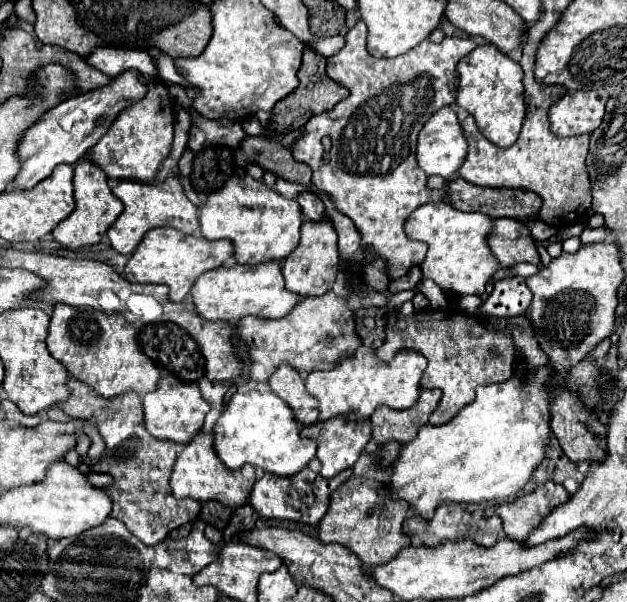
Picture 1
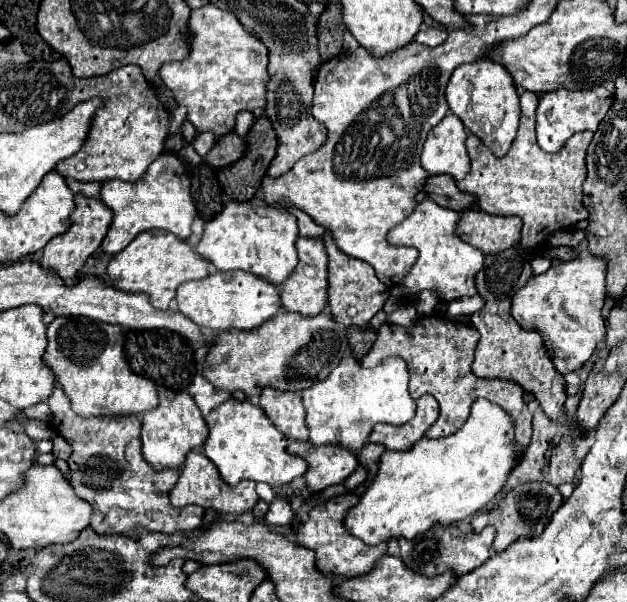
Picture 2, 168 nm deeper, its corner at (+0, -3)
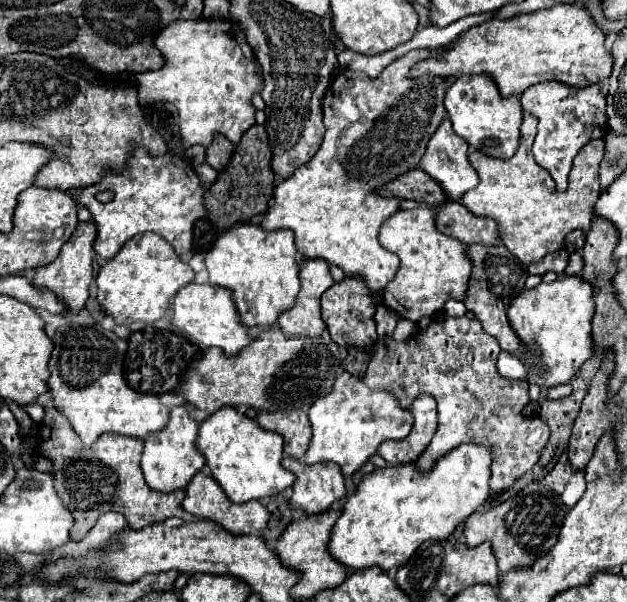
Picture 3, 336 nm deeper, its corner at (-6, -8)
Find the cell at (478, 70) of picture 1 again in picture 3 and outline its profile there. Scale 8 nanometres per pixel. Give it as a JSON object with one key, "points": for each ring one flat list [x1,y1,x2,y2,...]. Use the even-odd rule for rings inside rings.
{"points":[[461,75,447,89,445,109,457,135,461,135,473,149,497,159,509,159,519,145,519,127,523,107,519,99,503,99,495,81,489,75]]}

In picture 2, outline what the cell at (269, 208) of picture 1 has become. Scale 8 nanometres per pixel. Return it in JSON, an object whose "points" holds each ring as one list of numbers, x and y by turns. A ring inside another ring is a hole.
{"points":[[261,196,247,202,227,200,223,210,205,224,205,234,197,244,197,254,217,270,243,270,281,286,297,266,297,220,283,208,269,206]]}

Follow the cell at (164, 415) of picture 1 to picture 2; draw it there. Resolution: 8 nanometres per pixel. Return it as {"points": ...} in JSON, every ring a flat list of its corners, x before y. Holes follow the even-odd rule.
{"points":[[167,388,159,390,159,406,151,412,145,412,141,418,141,444,143,458,155,470,183,468,185,458,191,450,201,448,207,436,207,424,195,406,195,400,187,392,173,392]]}

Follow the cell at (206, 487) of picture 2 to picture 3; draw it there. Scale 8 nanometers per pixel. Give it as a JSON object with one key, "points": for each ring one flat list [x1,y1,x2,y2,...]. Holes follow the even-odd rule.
{"points":[[199,471,191,479,191,483,187,485,185,499,183,499,181,505,183,505,185,511,189,511,193,515,199,515,199,517,205,517,205,519,211,519,211,521,223,525,233,535,249,535,249,533,261,531,261,529,267,527,267,521,269,521,267,509,257,499,247,501,247,503,231,503,227,499,227,495,223,493,223,489,219,487,219,483,211,475,205,475,203,471]]}

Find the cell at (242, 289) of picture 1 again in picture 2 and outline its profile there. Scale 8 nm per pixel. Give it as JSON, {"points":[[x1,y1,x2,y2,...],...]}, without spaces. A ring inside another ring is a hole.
{"points":[[215,272,203,280,193,280,177,288,177,310,193,320,199,328,209,330,253,330,267,322,279,308,279,288,249,272]]}

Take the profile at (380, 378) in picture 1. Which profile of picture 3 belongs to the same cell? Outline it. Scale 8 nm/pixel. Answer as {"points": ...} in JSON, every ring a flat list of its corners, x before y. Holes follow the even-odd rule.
{"points":[[343,371,329,395,317,399,309,409,313,437,305,453,305,463,333,461,345,475,355,473,385,439,403,439,413,427,411,411,403,409,389,389,367,389,361,377]]}

